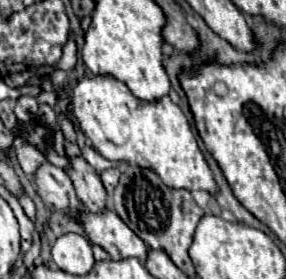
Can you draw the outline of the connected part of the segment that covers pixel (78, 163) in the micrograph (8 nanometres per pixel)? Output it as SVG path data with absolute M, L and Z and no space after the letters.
M68 157L68 175L74 183L78 199L90 209L100 211L106 207L106 189L98 177L98 173L86 163L84 157Z

